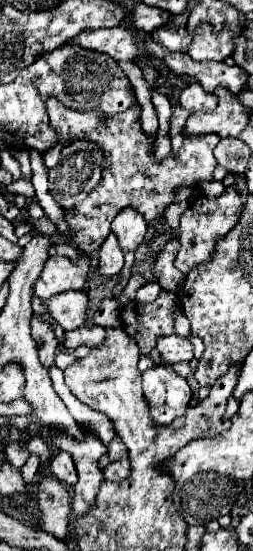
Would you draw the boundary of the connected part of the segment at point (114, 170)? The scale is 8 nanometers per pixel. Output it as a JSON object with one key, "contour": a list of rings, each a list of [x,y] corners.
{"contour":[[[49,97],[45,101],[45,107],[47,107],[47,113],[49,113],[49,121],[51,121],[51,127],[57,131],[57,139],[59,143],[67,145],[67,143],[73,143],[73,141],[81,141],[81,139],[87,139],[87,141],[93,141],[97,143],[101,149],[103,149],[103,173],[101,173],[101,183],[83,199],[83,205],[73,205],[71,209],[65,209],[65,221],[67,221],[67,227],[71,231],[71,241],[77,245],[77,249],[85,251],[85,253],[93,253],[93,251],[99,251],[101,245],[107,235],[111,233],[111,221],[115,219],[115,215],[125,209],[125,207],[133,207],[137,209],[145,221],[151,225],[151,227],[163,227],[163,211],[165,207],[169,207],[173,203],[173,193],[179,189],[179,187],[195,187],[203,181],[211,181],[213,179],[213,171],[217,167],[217,159],[213,157],[213,149],[215,145],[219,143],[219,135],[215,133],[207,133],[207,135],[197,135],[197,137],[187,137],[185,135],[185,129],[181,129],[181,135],[183,135],[183,147],[179,153],[169,153],[161,163],[155,159],[155,139],[151,139],[143,129],[141,129],[141,121],[139,121],[139,115],[141,115],[141,105],[135,105],[129,107],[127,111],[123,113],[117,113],[117,115],[105,115],[105,113],[97,113],[97,111],[73,111],[69,107],[65,107],[57,97]]]}

